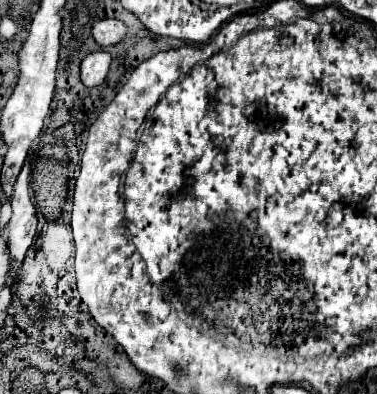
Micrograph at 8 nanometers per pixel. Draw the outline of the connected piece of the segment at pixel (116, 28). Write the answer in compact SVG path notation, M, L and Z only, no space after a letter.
M102 19L94 23L92 35L100 47L112 47L124 39L128 27L120 19Z

